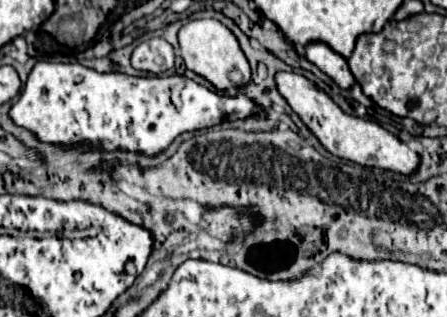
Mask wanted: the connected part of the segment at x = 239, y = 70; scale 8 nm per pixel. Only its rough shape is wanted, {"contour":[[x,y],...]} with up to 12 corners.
{"contour":[[219,20],[179,30],[181,58],[217,90],[249,82],[249,62]]}

